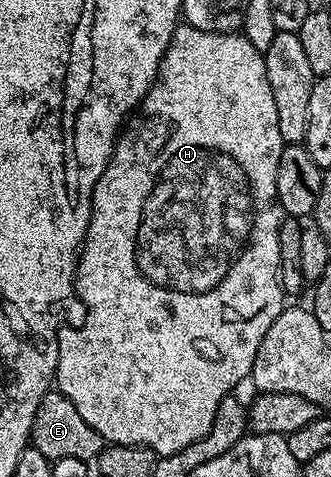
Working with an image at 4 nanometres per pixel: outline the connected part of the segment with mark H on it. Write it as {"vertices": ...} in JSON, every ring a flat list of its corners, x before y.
{"vertices":[[186,25,176,27,169,49,159,66,158,79,149,89,149,93,141,100,134,114,123,124,119,137,115,140,111,162,107,164,105,173,101,173,101,177,93,189,91,220,87,226,87,235,83,239,79,265,75,269,74,278,75,295,77,299,80,299,87,306,87,316,83,319,83,327,67,327,67,325,63,325,59,328,59,356,57,357,57,369,55,370,55,383,57,384,58,391,65,397,69,397,69,401,73,401,77,413,81,413,81,417,85,417,87,424,97,433,101,433,101,437,108,444,125,445,126,447,147,447,155,452,156,456,162,457,185,449,185,445,193,445,193,441,201,441,201,437,205,437,205,433,209,433,209,429,213,425,213,417,217,417,217,405,221,405,224,397,236,390,235,386,242,379,246,380,250,376,253,369,253,361,257,357,257,349,261,349,261,341,265,337,265,333,269,333,269,325,273,325,273,321,277,321,277,317,285,309,283,286,279,280,281,248,277,246,277,237,285,218,279,204,279,198,277,197,277,161,281,161,281,153,285,144,281,137,281,129,277,129,277,104,273,101,273,89,269,89,269,77,267,76,263,56,264,52,253,49,253,45,249,45,249,41,242,33,233,31,229,33,213,33,212,31]]}

